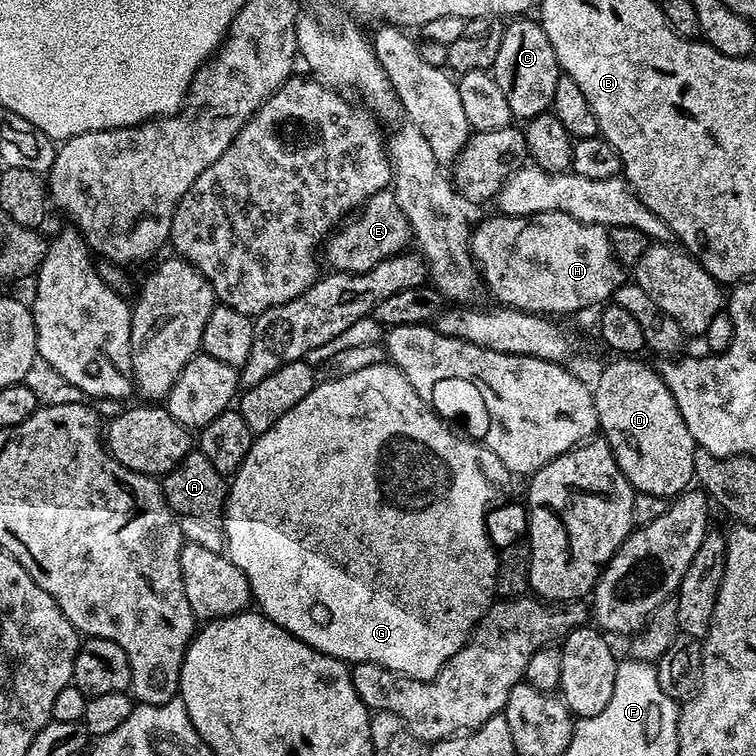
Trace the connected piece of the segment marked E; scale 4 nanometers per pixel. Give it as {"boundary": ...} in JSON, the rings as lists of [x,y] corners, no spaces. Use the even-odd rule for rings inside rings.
{"boundary":[[[385,190],[374,194],[355,215],[343,221],[327,237],[322,256],[326,264],[328,259],[329,269],[338,272],[365,272],[378,266],[378,262],[403,253],[407,249],[404,247],[410,244],[411,234],[412,228],[408,225],[406,214],[402,212],[402,206],[398,206],[396,193]]]}

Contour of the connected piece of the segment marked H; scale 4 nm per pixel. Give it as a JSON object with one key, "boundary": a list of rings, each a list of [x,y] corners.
{"boundary":[[[543,212],[533,216],[495,215],[471,229],[470,247],[487,291],[489,288],[500,299],[497,301],[501,305],[537,314],[580,312],[583,308],[595,309],[611,301],[621,284],[625,283],[625,269],[616,259],[608,237],[609,229],[604,225],[583,224],[578,222],[578,218],[570,218],[570,214],[561,212]]]}

